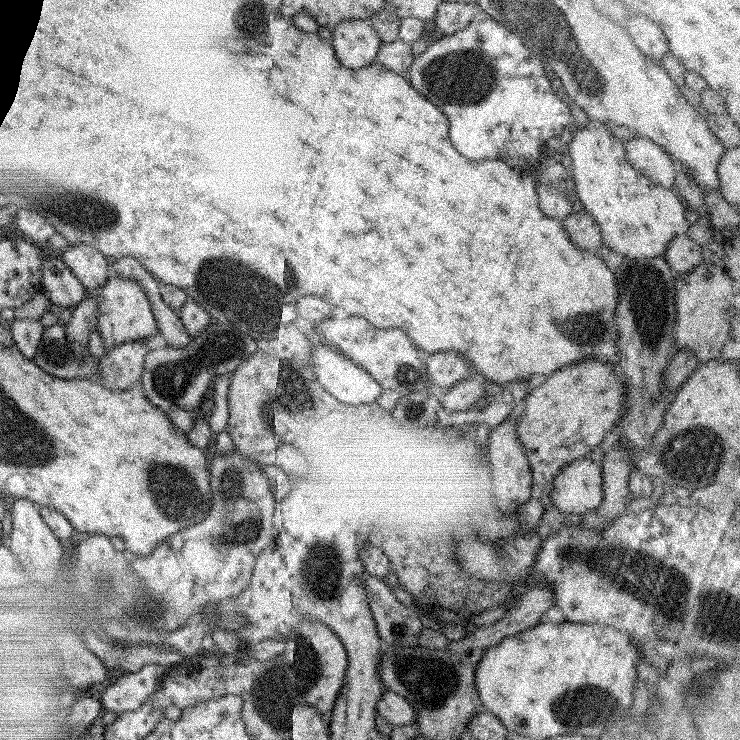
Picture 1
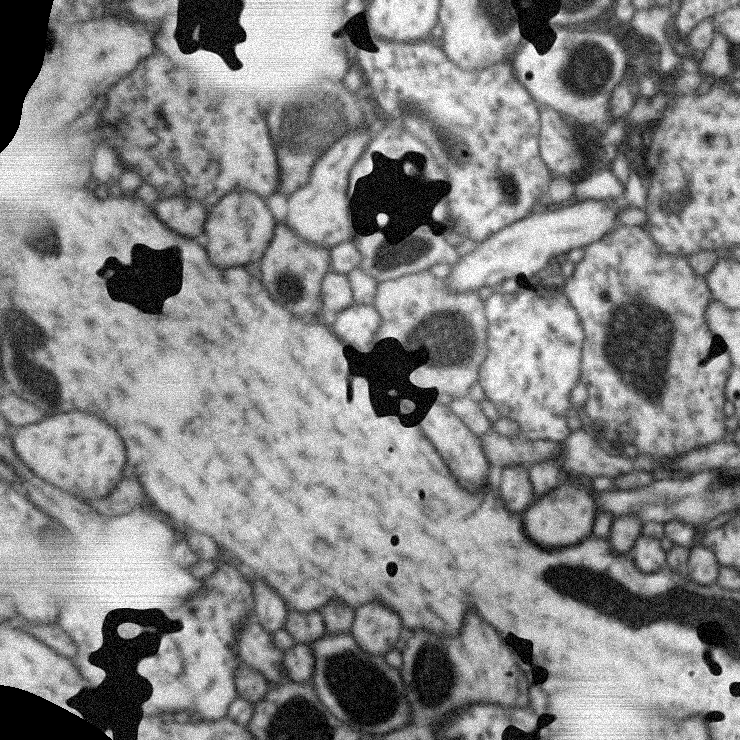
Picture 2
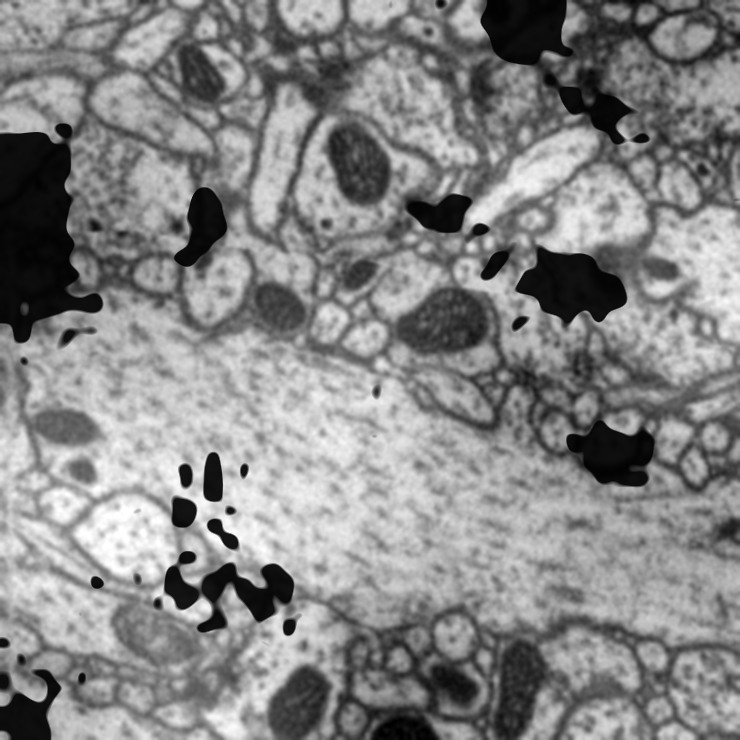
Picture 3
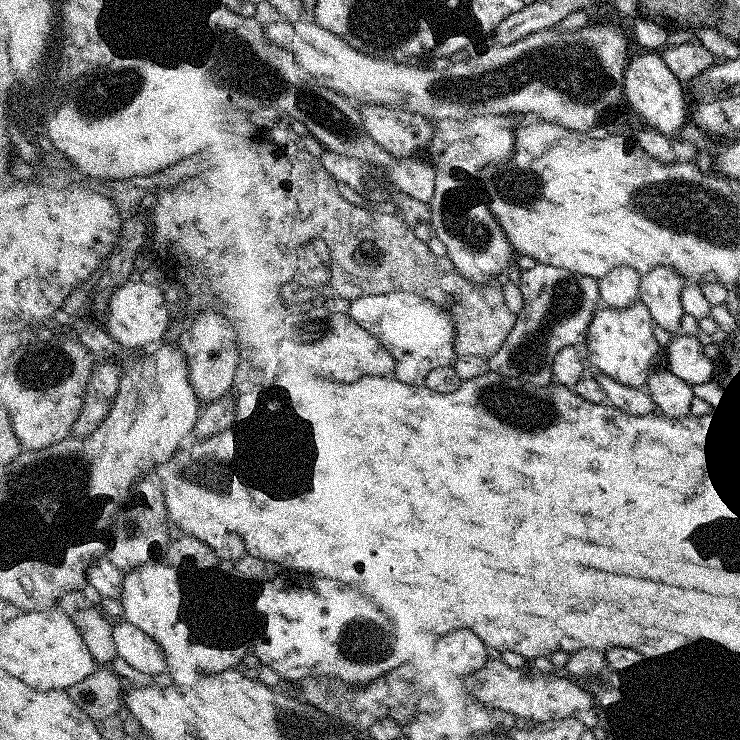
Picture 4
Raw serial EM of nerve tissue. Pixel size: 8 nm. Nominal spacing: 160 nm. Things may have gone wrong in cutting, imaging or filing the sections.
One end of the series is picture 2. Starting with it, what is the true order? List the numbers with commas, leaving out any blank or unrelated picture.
2, 3, 1, 4

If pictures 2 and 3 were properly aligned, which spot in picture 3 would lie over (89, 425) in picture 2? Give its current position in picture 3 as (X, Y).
(124, 495)

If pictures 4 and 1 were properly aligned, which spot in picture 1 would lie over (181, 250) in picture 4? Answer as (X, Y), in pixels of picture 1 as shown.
(521, 539)

